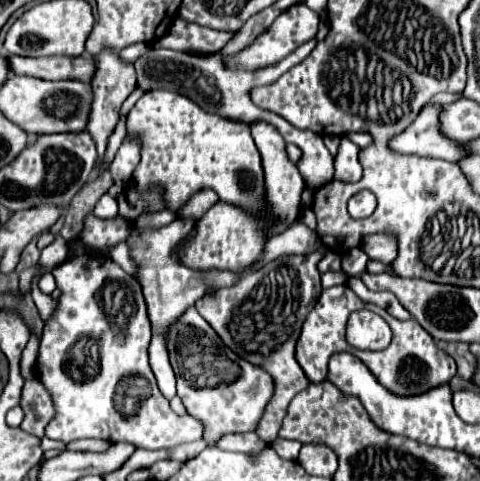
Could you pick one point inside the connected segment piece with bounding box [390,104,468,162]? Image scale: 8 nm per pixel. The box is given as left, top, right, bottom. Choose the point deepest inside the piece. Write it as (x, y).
(423, 138)

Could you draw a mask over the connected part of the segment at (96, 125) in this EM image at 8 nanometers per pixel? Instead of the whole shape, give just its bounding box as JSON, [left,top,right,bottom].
[88,50,136,166]

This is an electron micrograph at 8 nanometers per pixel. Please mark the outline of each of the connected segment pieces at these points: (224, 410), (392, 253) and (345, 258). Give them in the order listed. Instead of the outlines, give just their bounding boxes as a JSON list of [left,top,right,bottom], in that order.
[[168,306,274,444],[362,232,398,264],[342,248,368,276]]

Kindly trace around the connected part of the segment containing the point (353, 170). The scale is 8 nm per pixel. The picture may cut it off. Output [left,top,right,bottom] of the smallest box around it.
[334,140,362,182]

